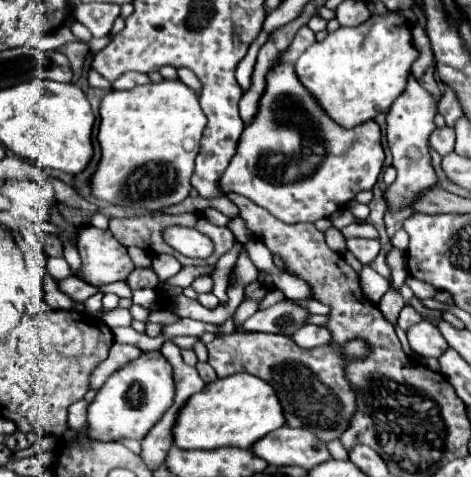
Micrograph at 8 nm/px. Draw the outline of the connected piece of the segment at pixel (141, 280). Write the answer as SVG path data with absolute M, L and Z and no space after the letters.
M134 268L130 272L130 276L126 278L126 282L132 290L136 290L136 288L156 288L160 284L160 278L156 276L156 272L152 268Z

